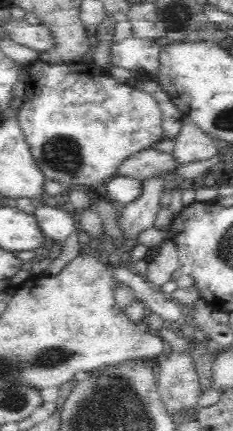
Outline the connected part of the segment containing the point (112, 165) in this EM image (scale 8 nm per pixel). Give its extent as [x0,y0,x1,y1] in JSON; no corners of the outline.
[18,59,163,189]

